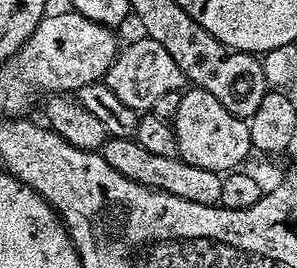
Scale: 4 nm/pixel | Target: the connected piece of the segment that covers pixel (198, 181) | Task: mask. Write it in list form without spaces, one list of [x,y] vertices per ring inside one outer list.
[[[107,137],[100,153],[104,160],[108,160],[108,164],[112,164],[112,168],[116,168],[134,182],[145,182],[151,188],[166,190],[169,194],[175,194],[184,200],[209,206],[218,204],[221,200],[220,188],[223,175],[208,168],[196,168],[196,164],[183,162],[179,157],[156,156],[153,152],[148,152],[148,148],[144,148],[134,138]]]

